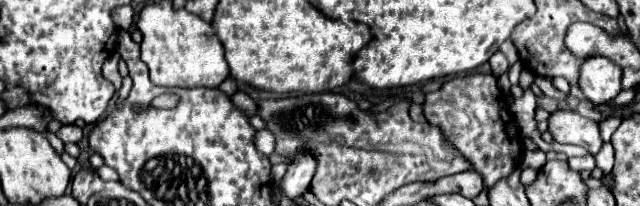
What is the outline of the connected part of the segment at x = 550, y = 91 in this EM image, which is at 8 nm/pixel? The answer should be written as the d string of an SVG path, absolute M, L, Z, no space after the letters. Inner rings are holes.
M537 76L535 83L542 90L543 94L554 99L565 99L569 94L557 90L553 85L553 80L548 77Z

